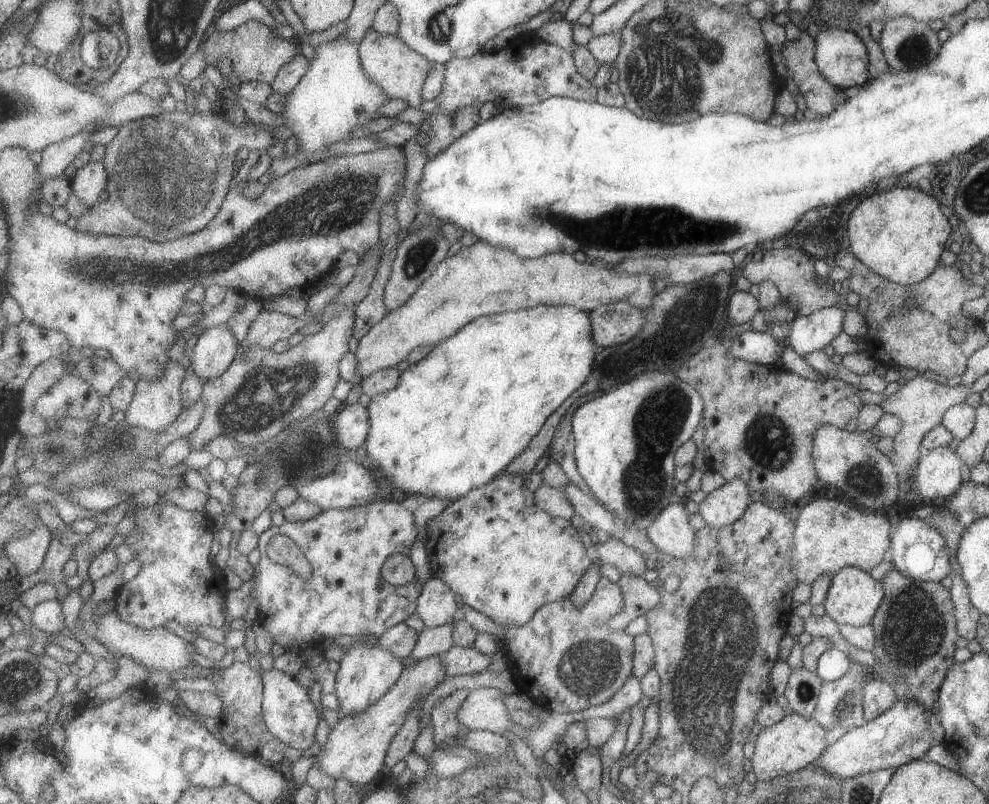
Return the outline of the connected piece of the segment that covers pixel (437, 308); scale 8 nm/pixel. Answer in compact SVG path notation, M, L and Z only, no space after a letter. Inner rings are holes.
M477 242L439 264L437 272L401 308L388 313L358 341L353 354L358 358L359 374L365 378L378 370L401 364L407 360L409 352L419 346L442 343L476 318L499 312L539 305L569 305L590 312L600 305L621 301L644 310L653 296L653 281L649 273L621 275L611 266L591 260L578 263L569 253L524 259L516 252L495 248L489 242Z

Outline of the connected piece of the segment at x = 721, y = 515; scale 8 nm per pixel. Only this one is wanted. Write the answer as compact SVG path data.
M734 478L705 495L698 504L698 514L713 528L733 524L752 502L748 491L740 478Z

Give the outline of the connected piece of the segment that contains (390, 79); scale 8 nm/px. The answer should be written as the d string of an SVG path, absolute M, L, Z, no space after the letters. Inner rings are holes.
M371 28L360 42L360 57L368 75L384 88L386 95L391 99L400 98L409 107L421 110L424 102L422 90L432 65L426 56L410 47L399 34L383 34L379 29Z

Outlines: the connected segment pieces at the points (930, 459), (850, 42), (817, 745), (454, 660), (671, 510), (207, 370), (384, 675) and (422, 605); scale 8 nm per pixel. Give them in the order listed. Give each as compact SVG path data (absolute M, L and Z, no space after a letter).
M948 447L930 450L918 460L914 468L914 481L925 500L948 498L962 483L960 458Z
M839 27L820 28L814 40L814 63L820 75L840 91L852 86L861 86L870 80L868 52L864 42L853 32Z
M788 713L779 722L764 727L758 733L754 742L754 753L750 759L751 771L757 781L782 777L812 763L827 746L825 729L815 720Z
M454 645L451 650L441 655L446 664L446 671L449 677L457 675L472 675L486 671L493 658L490 654L484 654L474 647L460 647Z
M673 500L645 530L648 540L658 552L682 559L693 552L694 530L687 521L688 513L681 503Z
M226 324L207 329L193 348L189 368L205 382L217 380L232 367L238 350L239 343Z
M354 643L339 662L340 669L336 673L335 692L341 701L341 714L345 717L364 713L371 705L381 700L399 681L407 666L397 655L382 649L379 644L368 646Z
M431 576L424 584L417 607L417 614L425 622L426 628L451 625L459 615L457 597L456 592L441 577Z

